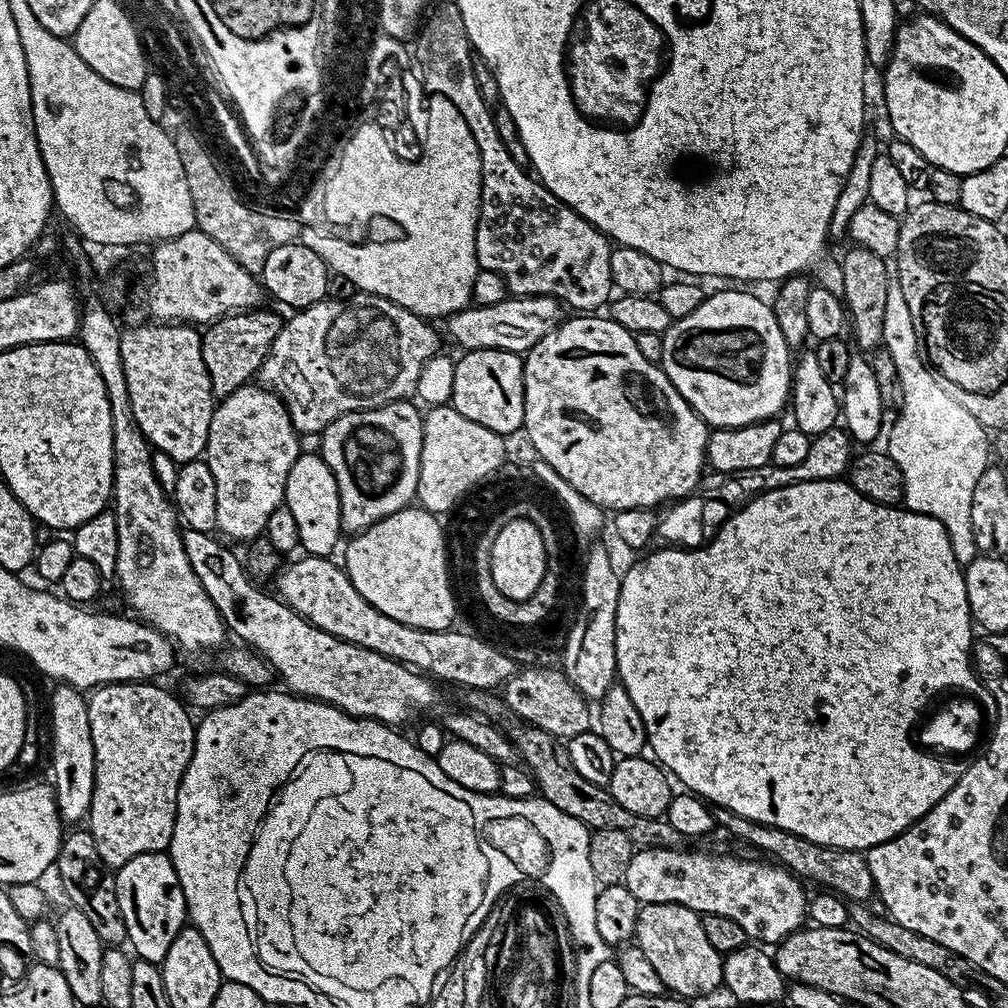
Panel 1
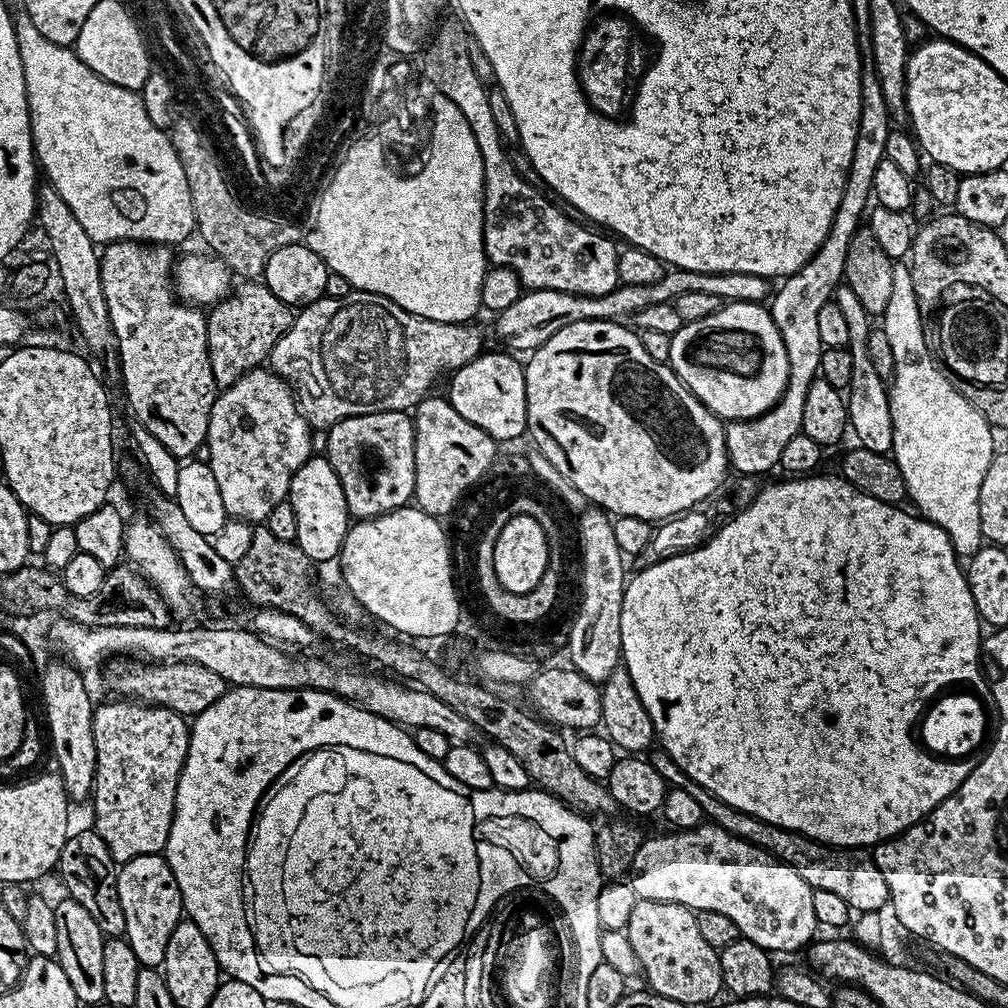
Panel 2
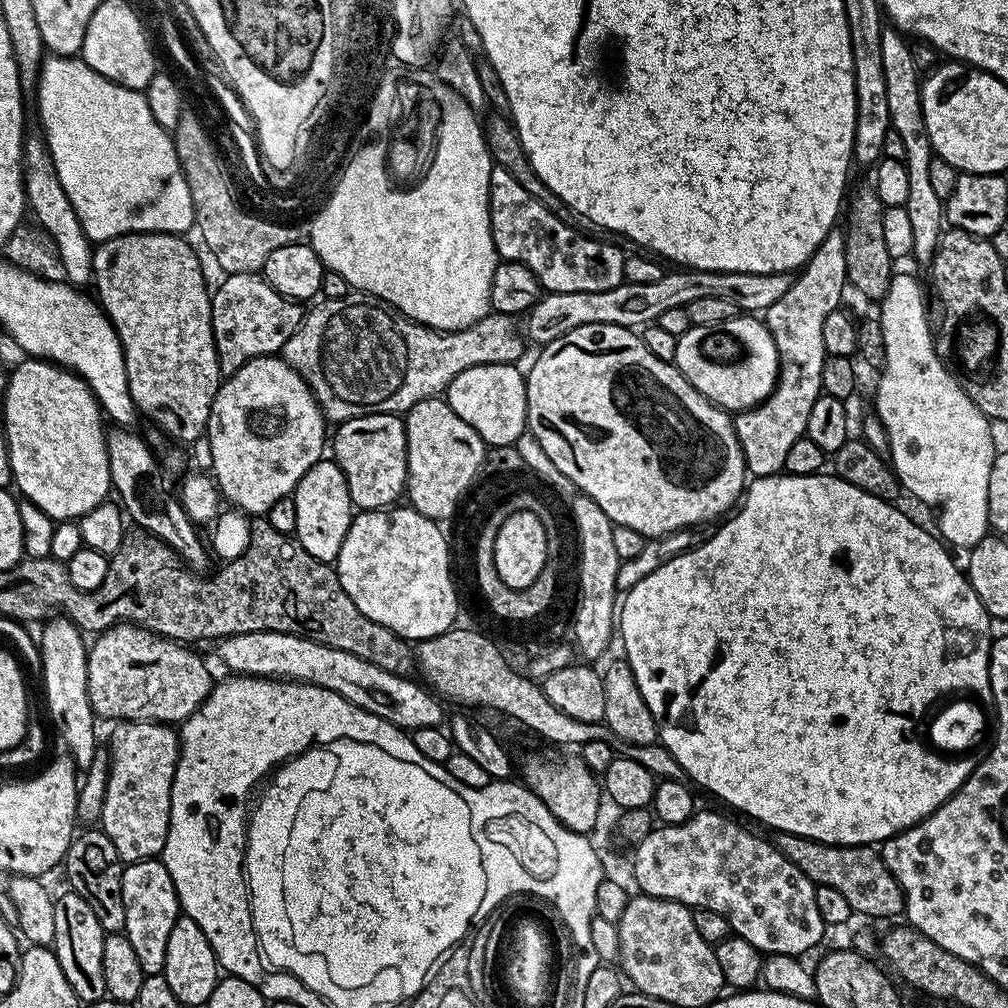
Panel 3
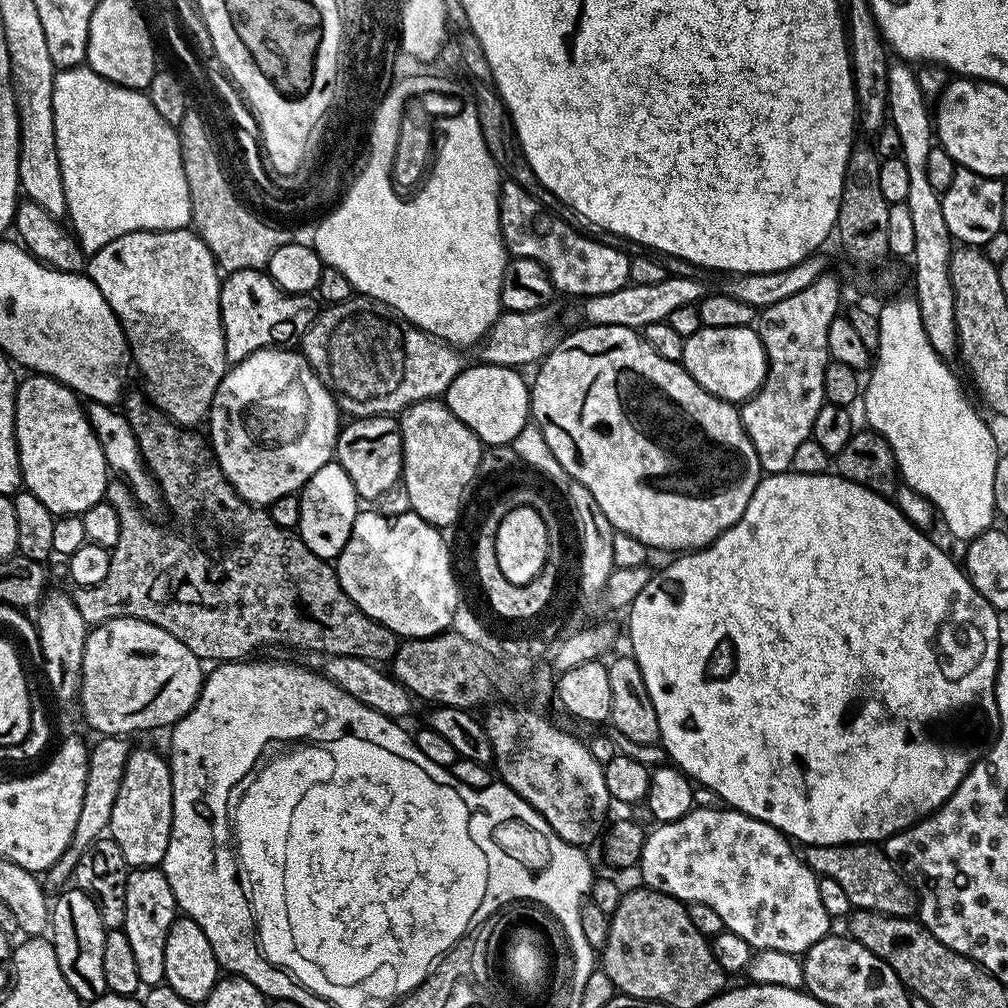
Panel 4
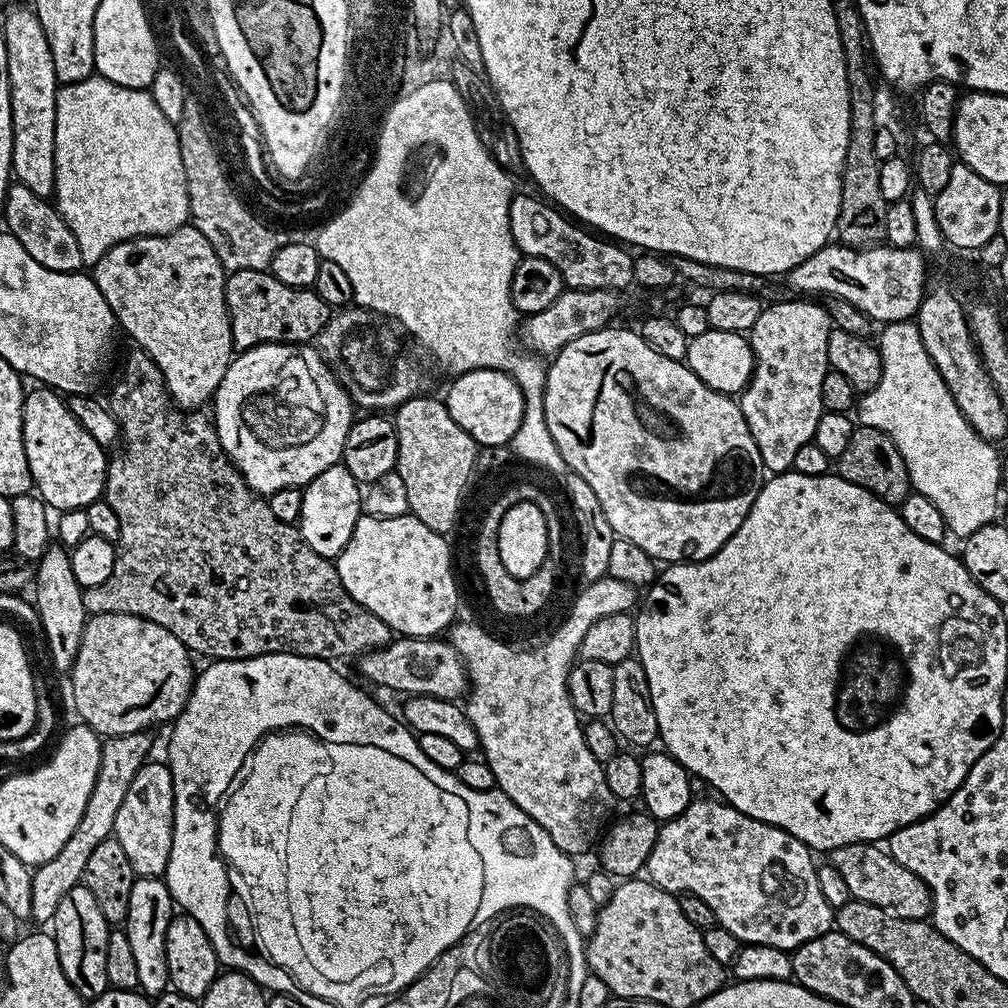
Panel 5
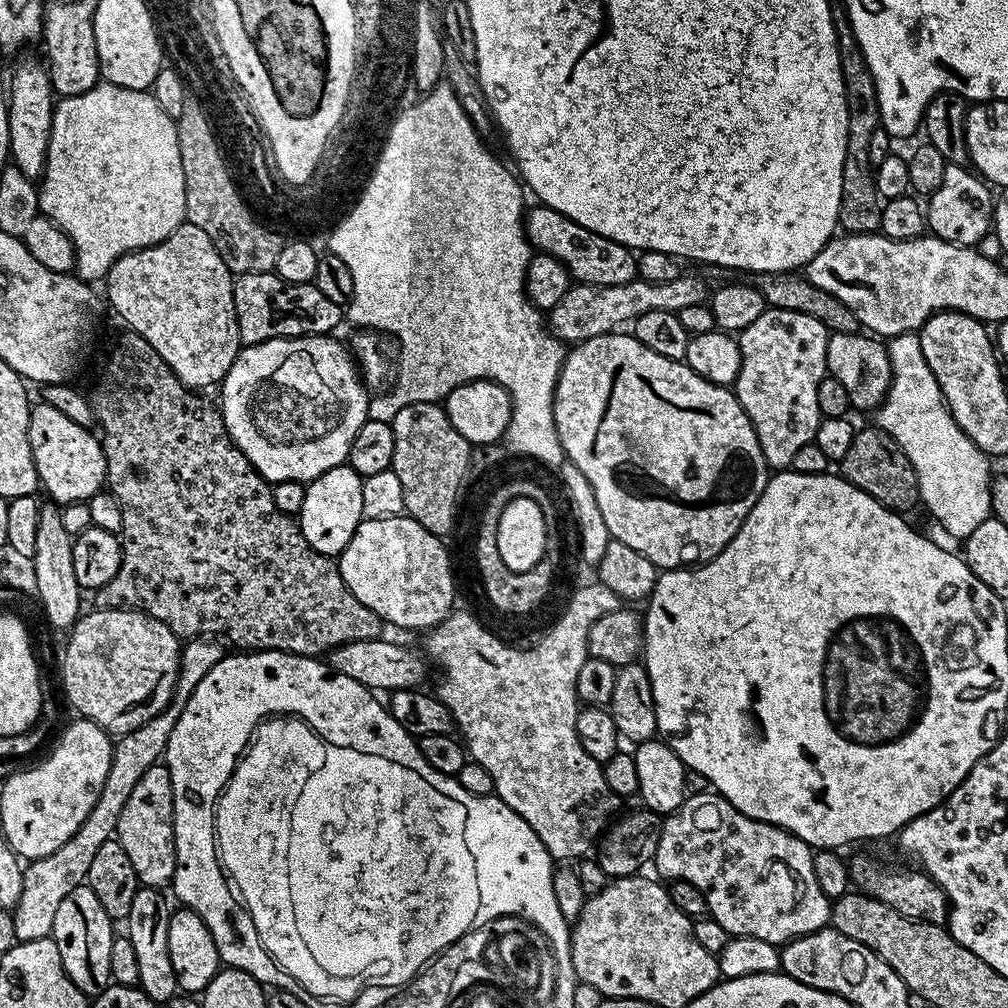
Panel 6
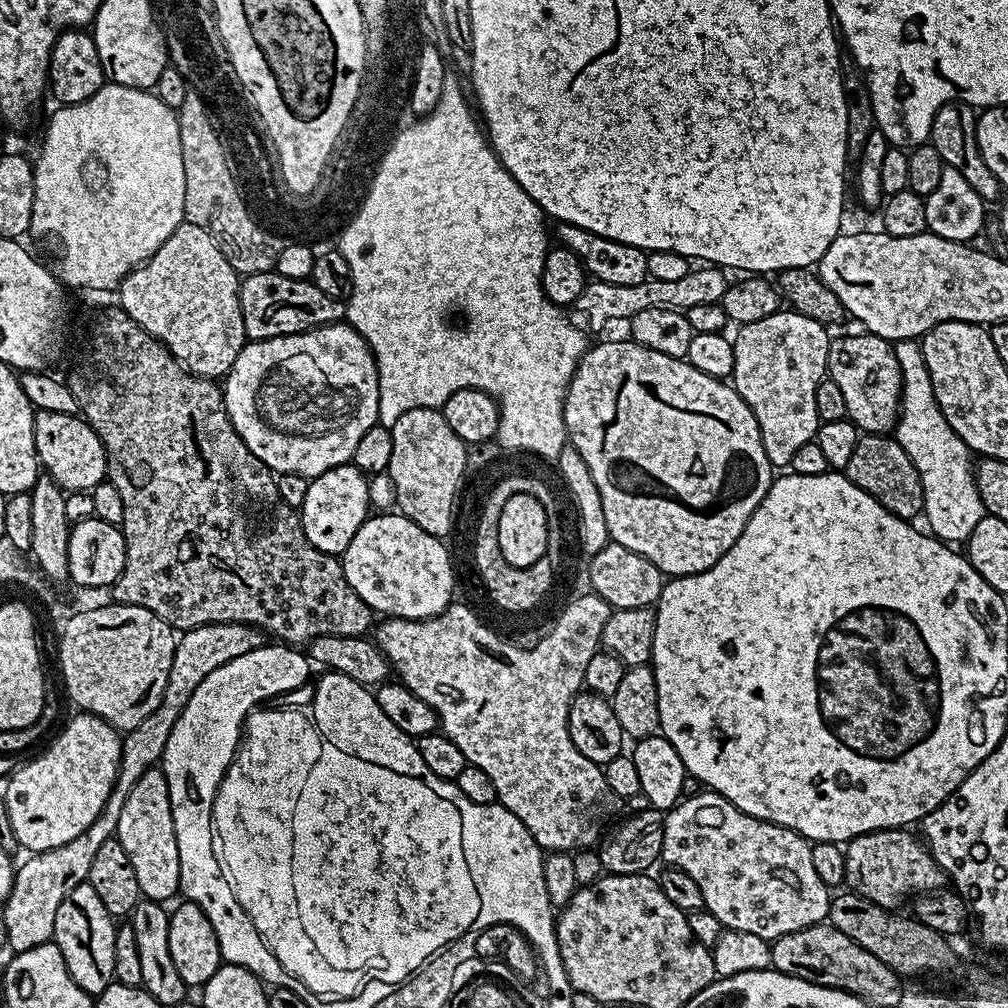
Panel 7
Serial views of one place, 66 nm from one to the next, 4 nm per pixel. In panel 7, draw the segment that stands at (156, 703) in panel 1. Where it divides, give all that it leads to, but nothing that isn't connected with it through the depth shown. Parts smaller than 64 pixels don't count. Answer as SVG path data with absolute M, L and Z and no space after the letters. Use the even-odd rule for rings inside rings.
M163 767L146 770L146 774L134 782L134 790L130 790L130 798L126 798L122 814L118 814L114 839L122 842L122 850L130 857L143 899L168 902L172 895L180 892L178 838L170 806L170 786Z

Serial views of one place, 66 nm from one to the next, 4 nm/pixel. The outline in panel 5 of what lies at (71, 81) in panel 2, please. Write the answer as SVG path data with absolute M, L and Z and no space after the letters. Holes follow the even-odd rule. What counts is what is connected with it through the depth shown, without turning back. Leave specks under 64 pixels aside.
M99 74L90 75L77 84L63 85L57 92L54 207L66 226L74 230L85 265L95 266L102 254L118 242L139 236L165 236L189 223L186 170L182 170L176 130L177 125L171 124L166 114L154 106L151 91L123 88Z

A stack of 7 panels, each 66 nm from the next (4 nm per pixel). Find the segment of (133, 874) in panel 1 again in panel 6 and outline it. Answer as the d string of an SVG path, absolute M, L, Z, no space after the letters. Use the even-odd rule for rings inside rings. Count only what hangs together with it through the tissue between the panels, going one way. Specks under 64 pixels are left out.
M141 886L134 894L126 921L126 935L130 938L130 946L134 946L134 954L138 954L138 987L160 1006L178 992L174 966L170 966L170 946L166 942L170 907L164 901L164 895L163 891Z

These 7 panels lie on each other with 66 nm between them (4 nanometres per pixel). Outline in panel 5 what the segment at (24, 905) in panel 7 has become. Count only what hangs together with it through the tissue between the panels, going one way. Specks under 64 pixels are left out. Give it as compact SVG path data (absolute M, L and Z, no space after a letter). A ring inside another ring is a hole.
M147 731L121 736L109 736L101 743L98 776L94 778L94 790L90 790L90 802L86 802L86 810L78 826L74 826L74 834L66 838L66 846L50 858L50 862L39 865L32 872L30 886L31 919L37 920L37 925L44 926L55 920L58 902L70 894L84 879L86 861L94 851L94 846L106 842L114 833L114 818L118 818L118 809L126 798L126 790L130 790L130 782L134 782L134 774L142 765L149 763L148 751L152 748L152 740Z

